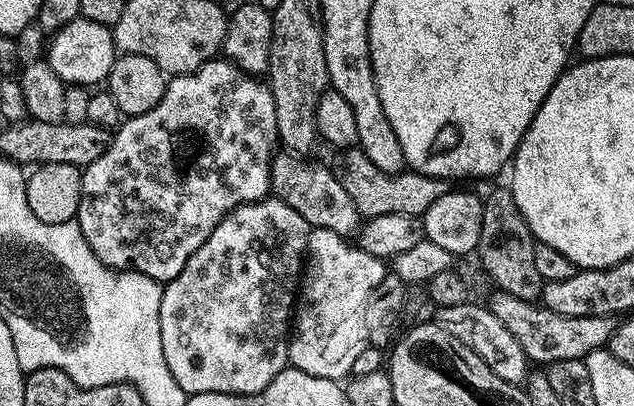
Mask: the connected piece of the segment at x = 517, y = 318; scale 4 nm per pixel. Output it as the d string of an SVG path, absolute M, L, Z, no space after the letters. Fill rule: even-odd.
M493 290L487 299L487 307L495 318L499 318L499 322L503 322L503 326L507 326L507 330L511 330L519 346L523 346L523 354L527 354L529 361L537 366L548 366L564 360L584 360L595 350L608 345L615 327L614 317L611 316L567 318L567 314L555 314L550 308L538 306L532 300L515 298L515 294L500 290Z

